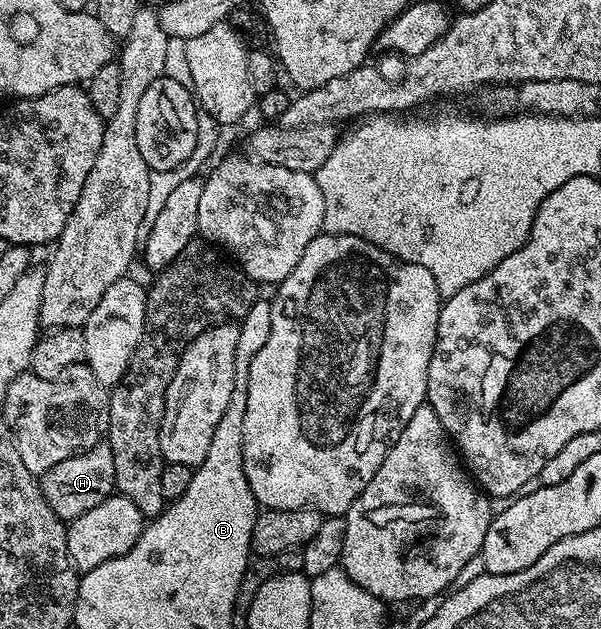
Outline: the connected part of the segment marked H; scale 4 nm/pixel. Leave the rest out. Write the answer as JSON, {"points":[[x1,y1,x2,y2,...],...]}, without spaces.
{"points":[[102,439,95,447,71,455,71,459,63,459,63,463,55,463,51,471,40,474,39,480,51,511,68,523,83,515,83,511,91,511,91,507,103,503,103,499,114,496,115,455,111,455,108,440]]}

